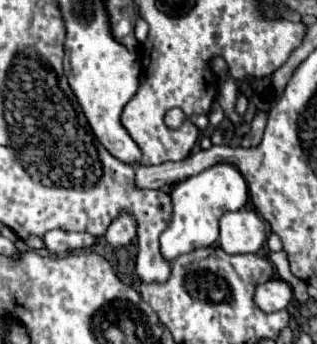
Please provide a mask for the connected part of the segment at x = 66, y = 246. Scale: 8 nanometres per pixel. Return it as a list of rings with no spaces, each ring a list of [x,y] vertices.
[[[52,229],[42,237],[42,241],[50,253],[62,255],[62,253],[72,251],[72,249],[92,247],[96,239],[92,235],[84,235],[84,233],[70,233],[64,229]]]

